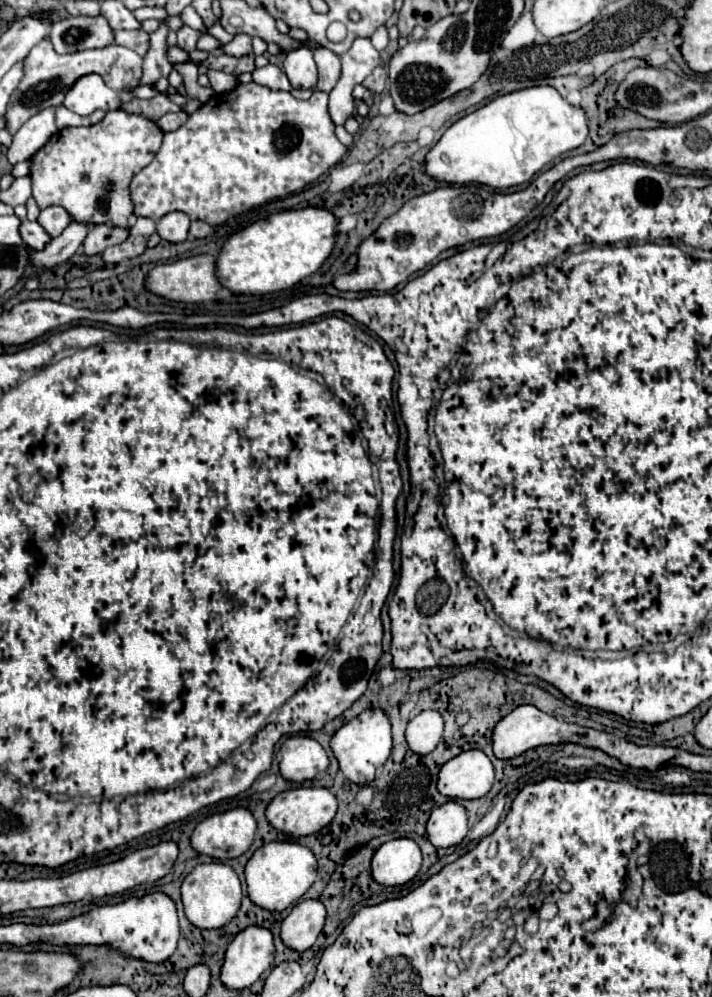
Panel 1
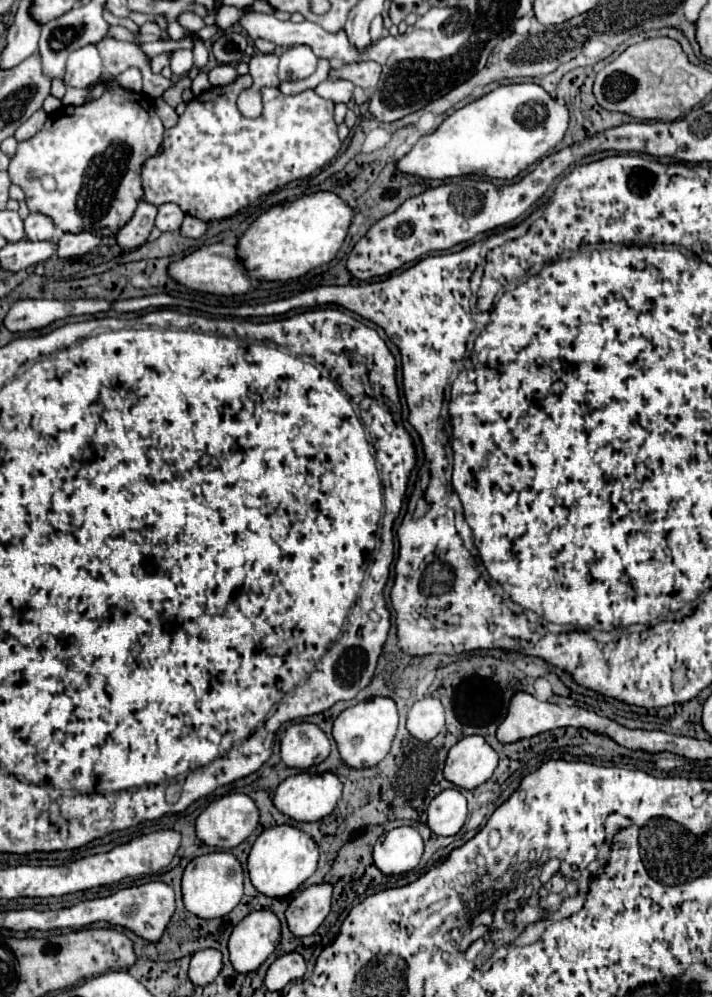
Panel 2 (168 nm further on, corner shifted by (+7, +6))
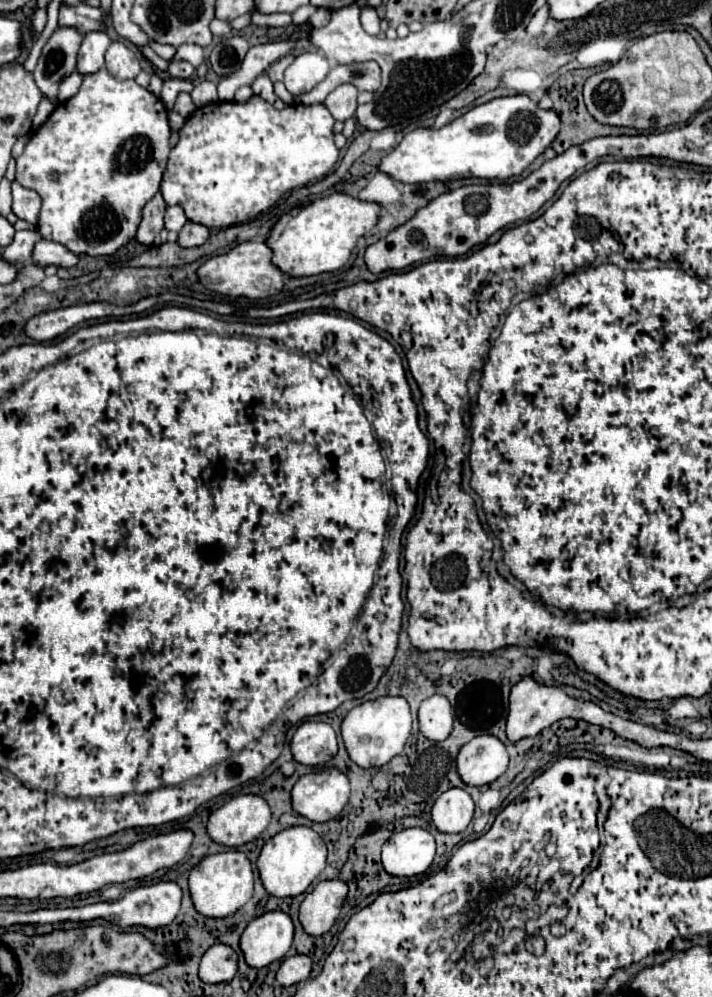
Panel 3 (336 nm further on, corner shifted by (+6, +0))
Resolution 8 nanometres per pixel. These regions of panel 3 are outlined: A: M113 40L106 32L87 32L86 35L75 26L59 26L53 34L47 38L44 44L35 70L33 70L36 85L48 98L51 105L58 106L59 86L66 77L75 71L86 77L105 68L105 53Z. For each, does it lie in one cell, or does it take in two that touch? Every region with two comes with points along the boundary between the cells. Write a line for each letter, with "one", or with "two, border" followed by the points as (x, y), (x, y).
A: two, border (85, 35), (77, 51), (76, 70)

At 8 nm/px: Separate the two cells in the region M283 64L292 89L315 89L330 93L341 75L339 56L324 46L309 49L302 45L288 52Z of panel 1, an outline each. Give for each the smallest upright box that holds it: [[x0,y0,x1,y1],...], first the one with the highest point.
[[283,45,318,89],[313,46,341,93]]

